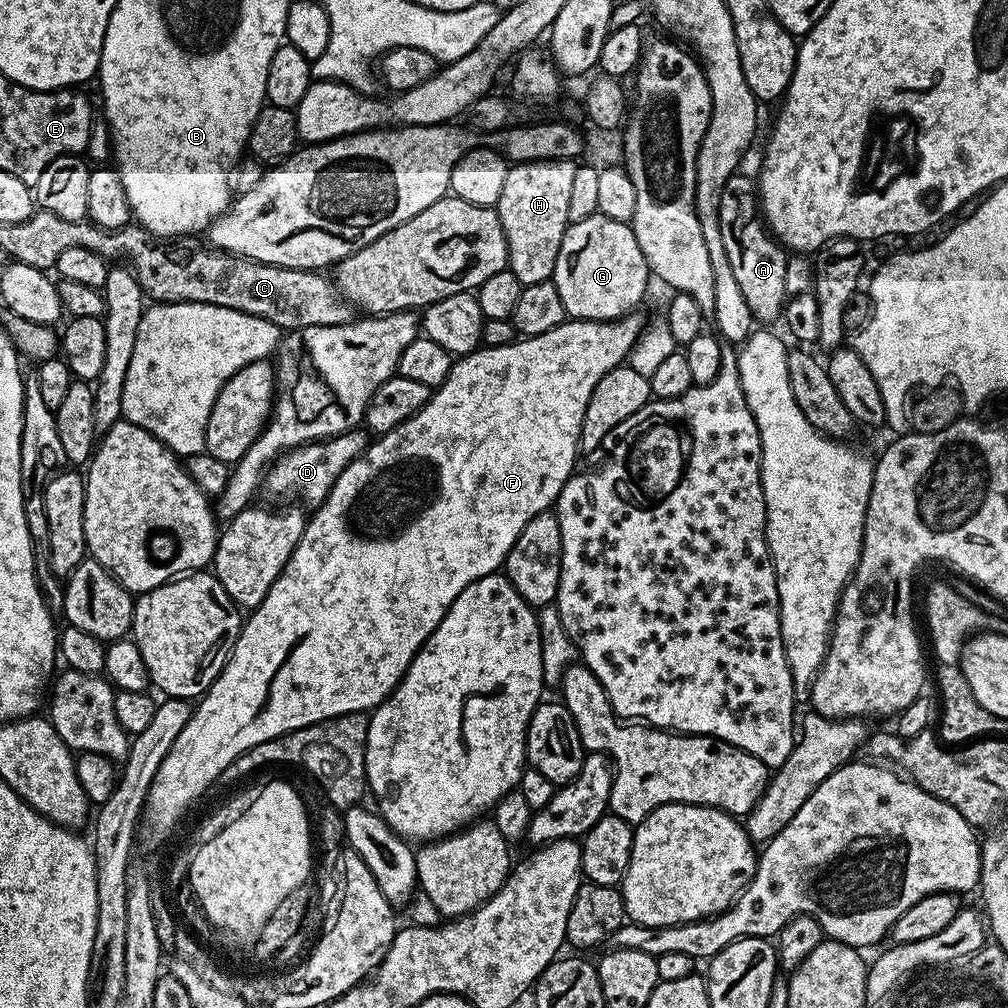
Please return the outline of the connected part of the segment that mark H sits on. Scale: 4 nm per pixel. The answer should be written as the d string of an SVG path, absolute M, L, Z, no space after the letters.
M539 160L529 164L512 164L509 167L502 194L494 207L502 222L502 230L506 234L507 271L512 272L520 284L537 284L552 278L554 262L558 262L558 246L562 246L562 238L570 223L570 190L574 183L576 168L577 165L570 160Z

